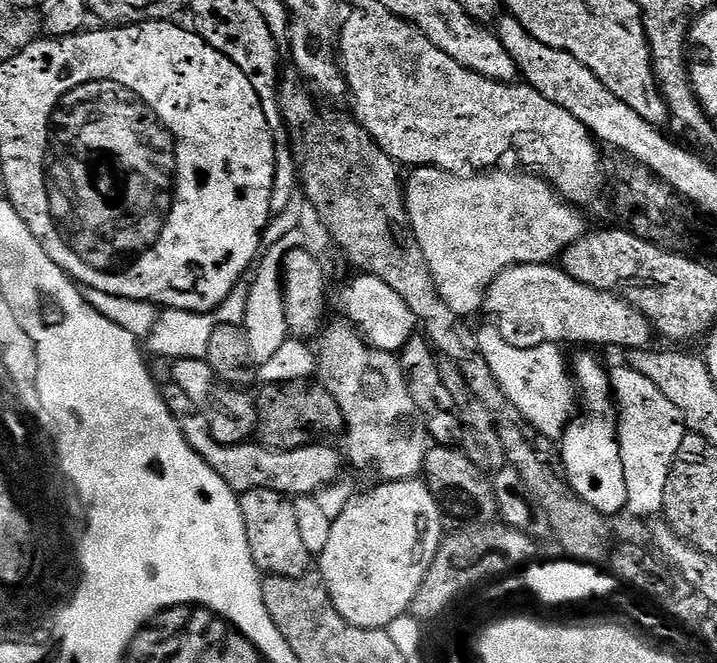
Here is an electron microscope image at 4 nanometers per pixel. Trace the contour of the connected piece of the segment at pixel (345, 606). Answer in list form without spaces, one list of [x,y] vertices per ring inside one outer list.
[[[423,479],[389,480],[377,485],[369,492],[357,491],[350,502],[346,502],[346,510],[335,513],[326,550],[318,554],[318,574],[334,602],[334,610],[338,610],[346,622],[359,628],[387,630],[394,618],[405,615],[411,609],[414,594],[418,594],[418,586],[422,586],[426,570],[430,562],[434,562],[434,554],[446,535],[446,520],[440,504],[434,494],[430,494]]]

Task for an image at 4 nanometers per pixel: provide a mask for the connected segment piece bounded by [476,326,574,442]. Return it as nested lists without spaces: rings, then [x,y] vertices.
[[[494,326],[487,327],[481,327],[477,331],[478,346],[482,346],[482,358],[490,362],[490,370],[494,370],[494,378],[498,378],[506,398],[510,398],[510,402],[518,406],[530,426],[537,428],[546,438],[559,441],[573,415],[572,400],[574,404],[574,380],[570,375],[569,361],[564,361],[564,356],[560,353],[563,351],[555,344],[515,348],[505,342],[498,329]]]

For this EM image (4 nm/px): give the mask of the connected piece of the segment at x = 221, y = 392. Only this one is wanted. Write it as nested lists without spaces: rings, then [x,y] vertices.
[[[205,359],[174,360],[172,366],[172,383],[182,386],[184,393],[190,397],[190,402],[198,406],[198,410],[210,426],[210,434],[218,438],[218,442],[226,446],[234,446],[253,439],[256,431],[256,402],[251,391],[224,383],[218,378],[218,374],[214,374],[214,370],[210,370]]]

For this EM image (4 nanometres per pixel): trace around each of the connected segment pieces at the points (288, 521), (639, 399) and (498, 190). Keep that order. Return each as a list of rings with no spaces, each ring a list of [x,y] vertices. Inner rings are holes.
[[[250,490],[239,493],[240,509],[242,510],[242,522],[246,526],[246,538],[250,542],[250,554],[252,561],[260,569],[261,573],[270,576],[285,576],[286,578],[300,578],[309,575],[311,566],[314,564],[313,553],[306,550],[306,545],[302,543],[300,531],[298,531],[298,521],[294,515],[294,506],[289,497],[274,490]]]
[[[631,366],[612,368],[610,383],[615,407],[618,409],[618,435],[620,437],[620,457],[626,474],[626,494],[629,513],[636,516],[652,516],[663,513],[666,478],[670,478],[672,464],[677,460],[678,446],[686,434],[684,416],[646,378]]]
[[[416,166],[406,176],[404,202],[414,238],[418,238],[422,254],[426,254],[430,274],[434,274],[438,294],[442,294],[442,302],[446,302],[454,314],[465,318],[472,318],[476,311],[479,313],[483,309],[486,294],[502,270],[513,264],[553,263],[586,231],[584,220],[580,217],[581,209],[565,200],[547,180],[527,171],[500,171],[480,170],[475,174],[461,174]]]

